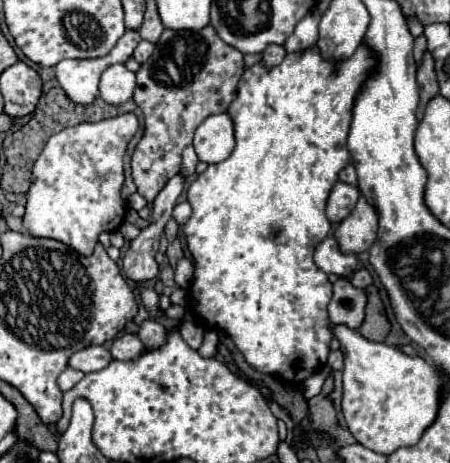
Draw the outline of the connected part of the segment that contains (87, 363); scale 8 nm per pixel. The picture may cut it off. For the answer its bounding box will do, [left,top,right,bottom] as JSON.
[68,345,112,373]

